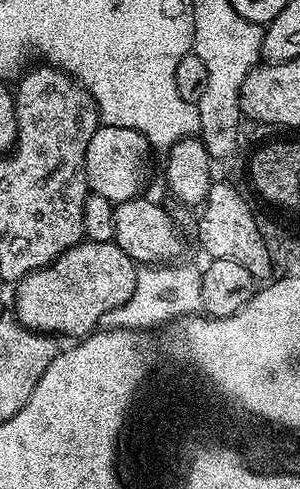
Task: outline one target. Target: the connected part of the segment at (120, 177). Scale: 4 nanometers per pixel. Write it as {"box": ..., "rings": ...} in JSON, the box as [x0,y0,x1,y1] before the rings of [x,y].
{"box":[85,124,152,205],"rings":[[[101,124],[85,153],[85,175],[89,192],[104,197],[115,205],[137,198],[147,181],[150,171],[152,148],[143,134],[123,126]]]}

